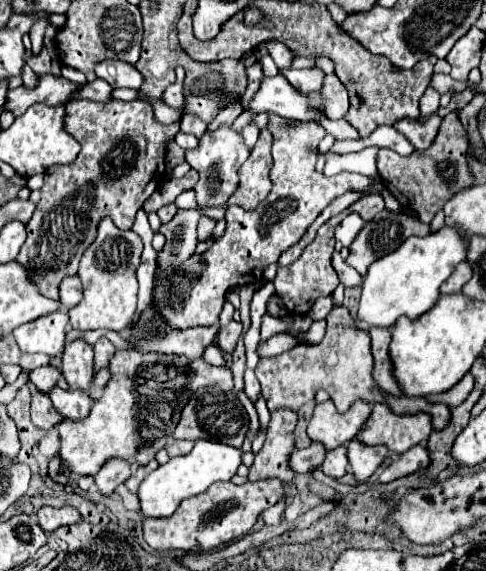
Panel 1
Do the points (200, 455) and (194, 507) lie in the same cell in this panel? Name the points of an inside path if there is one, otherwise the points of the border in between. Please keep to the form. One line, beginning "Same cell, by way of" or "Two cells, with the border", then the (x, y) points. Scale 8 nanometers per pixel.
Two cells, with the border (156, 517), (172, 516), (173, 512), (176, 512), (177, 508), (181, 505), (181, 502), (184, 502), (186, 499), (204, 494), (215, 482), (231, 481)

